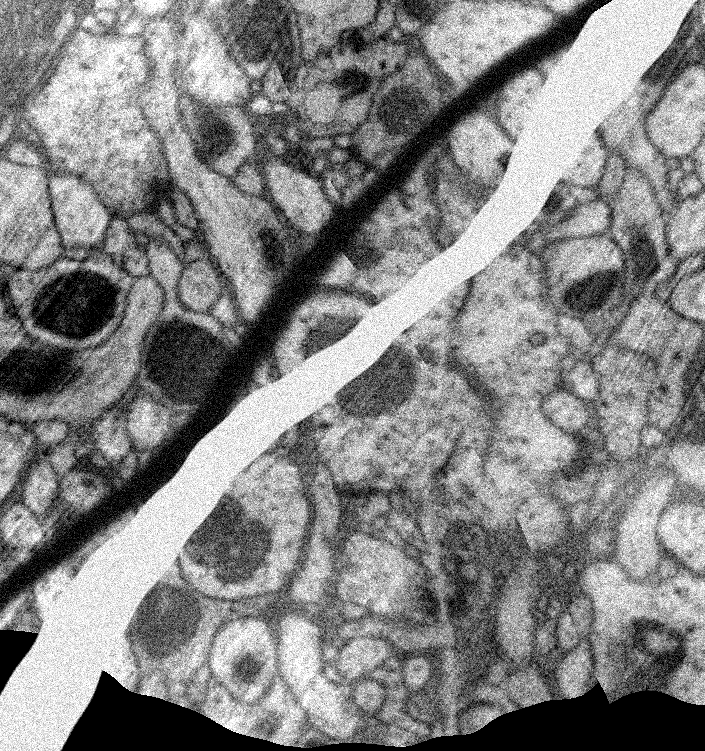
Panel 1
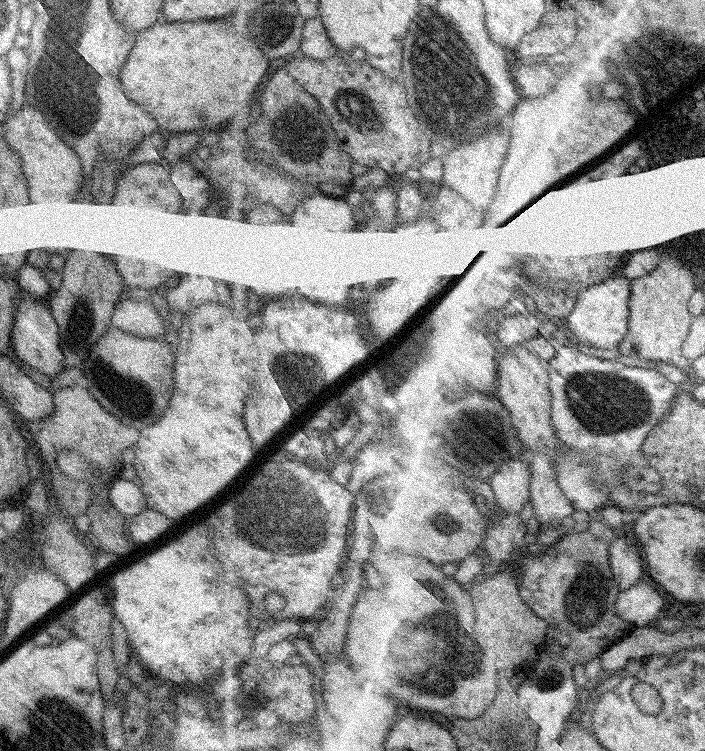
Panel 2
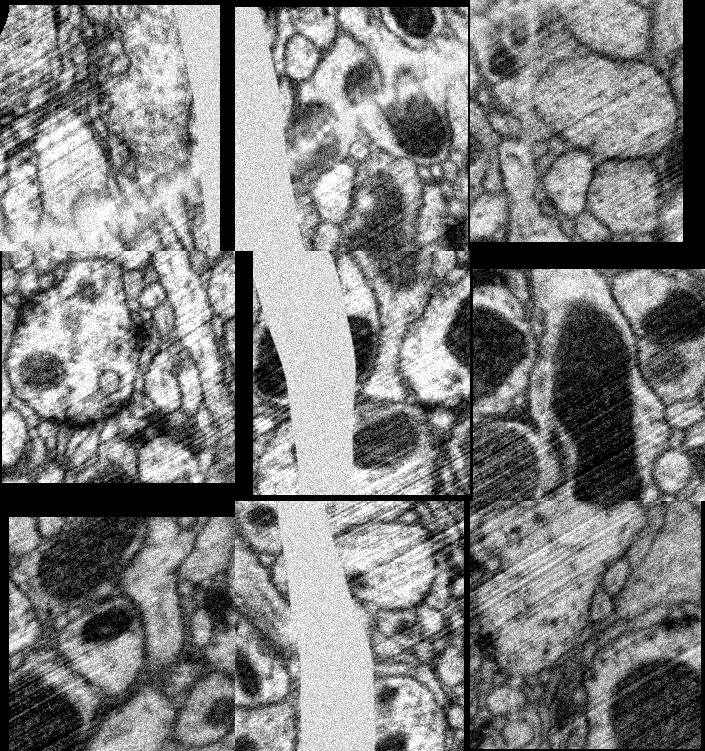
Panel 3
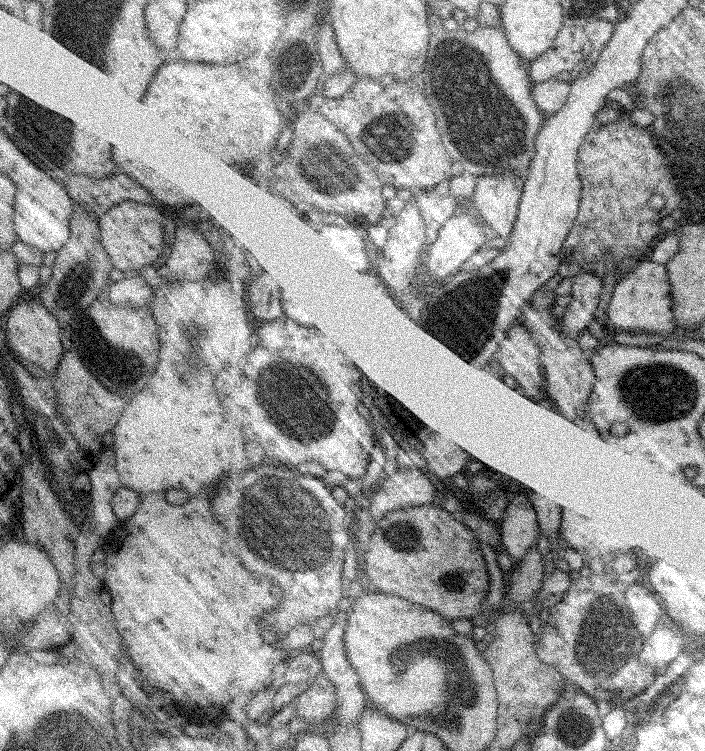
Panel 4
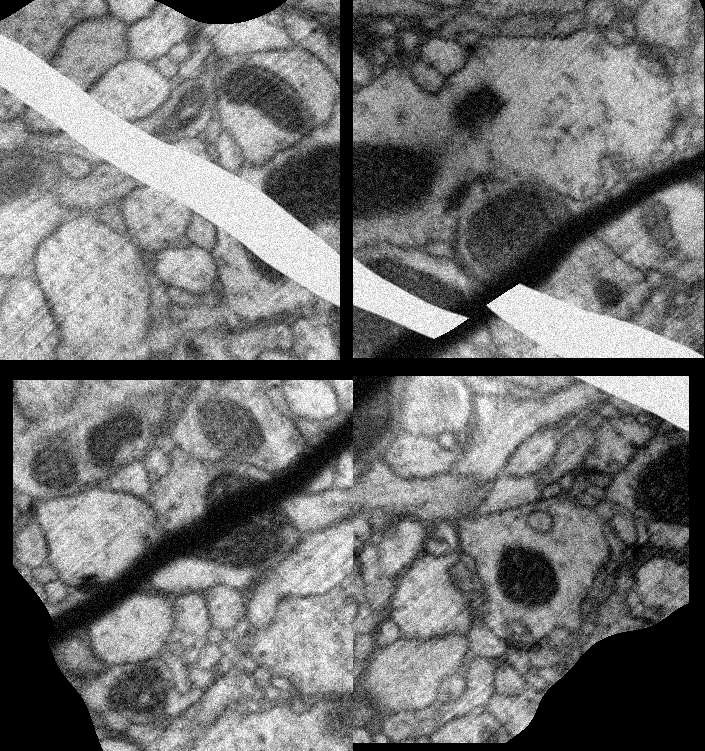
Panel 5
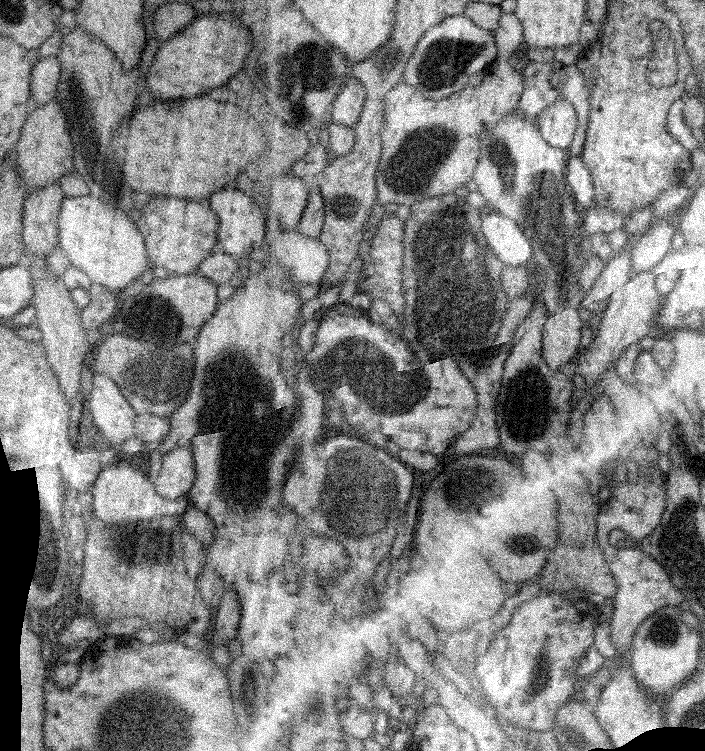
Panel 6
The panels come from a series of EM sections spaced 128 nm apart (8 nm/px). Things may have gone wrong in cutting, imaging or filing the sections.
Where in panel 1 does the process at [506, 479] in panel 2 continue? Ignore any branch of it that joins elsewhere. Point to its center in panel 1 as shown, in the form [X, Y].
[145, 419]

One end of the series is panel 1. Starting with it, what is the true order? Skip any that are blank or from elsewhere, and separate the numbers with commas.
1, 2, 4, 5, 3, 6

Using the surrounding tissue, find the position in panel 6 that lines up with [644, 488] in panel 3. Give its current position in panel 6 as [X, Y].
[204, 496]

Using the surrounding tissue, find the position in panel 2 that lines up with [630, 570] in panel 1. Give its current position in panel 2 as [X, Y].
[62, 642]

